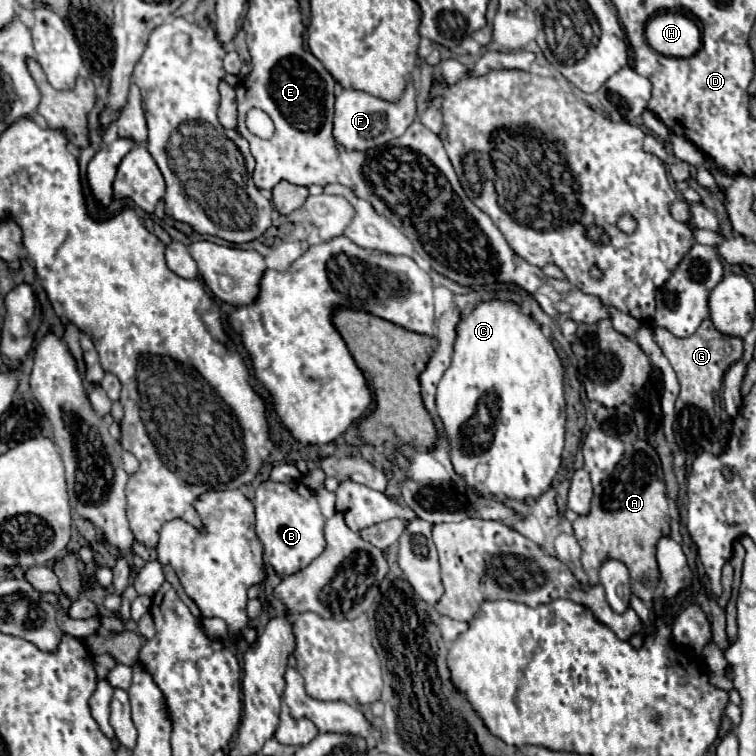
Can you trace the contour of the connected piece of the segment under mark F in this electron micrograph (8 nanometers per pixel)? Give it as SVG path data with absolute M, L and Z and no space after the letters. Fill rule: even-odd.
M409 83L399 103L387 103L365 91L345 89L335 99L335 119L333 119L333 139L347 151L367 151L379 147L395 137L401 137L407 127L415 121L415 91Z

